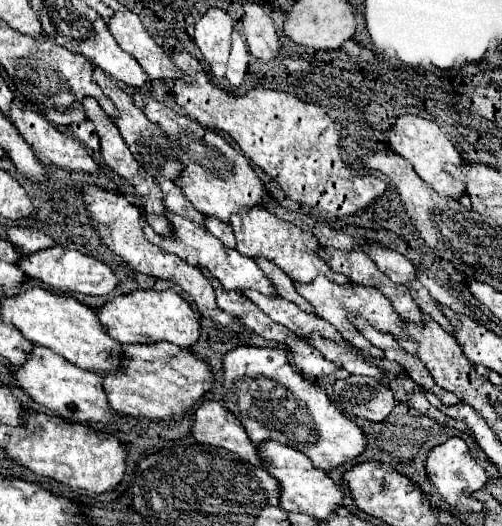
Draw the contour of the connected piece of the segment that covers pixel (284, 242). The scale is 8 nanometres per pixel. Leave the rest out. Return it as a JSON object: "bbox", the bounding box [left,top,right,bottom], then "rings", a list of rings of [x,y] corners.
{"bbox":[231,208,353,286],"rings":[[[253,208],[249,212],[233,214],[231,216],[231,226],[233,226],[235,238],[237,238],[237,252],[241,252],[249,258],[265,256],[267,260],[273,260],[273,264],[277,264],[287,276],[291,276],[291,280],[295,280],[299,284],[309,284],[321,274],[327,276],[329,280],[341,284],[341,286],[351,286],[353,284],[349,280],[349,276],[333,272],[329,268],[329,264],[319,256],[321,244],[319,244],[319,240],[315,238],[313,232],[297,228],[293,222],[281,220],[279,216],[275,216],[273,212],[269,212],[265,208]]]}

